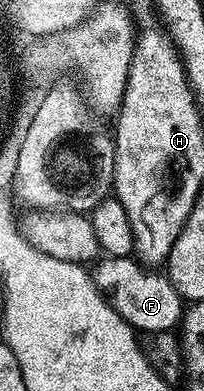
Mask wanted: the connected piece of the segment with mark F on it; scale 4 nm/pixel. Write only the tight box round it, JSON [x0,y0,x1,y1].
[93,257,185,334]

